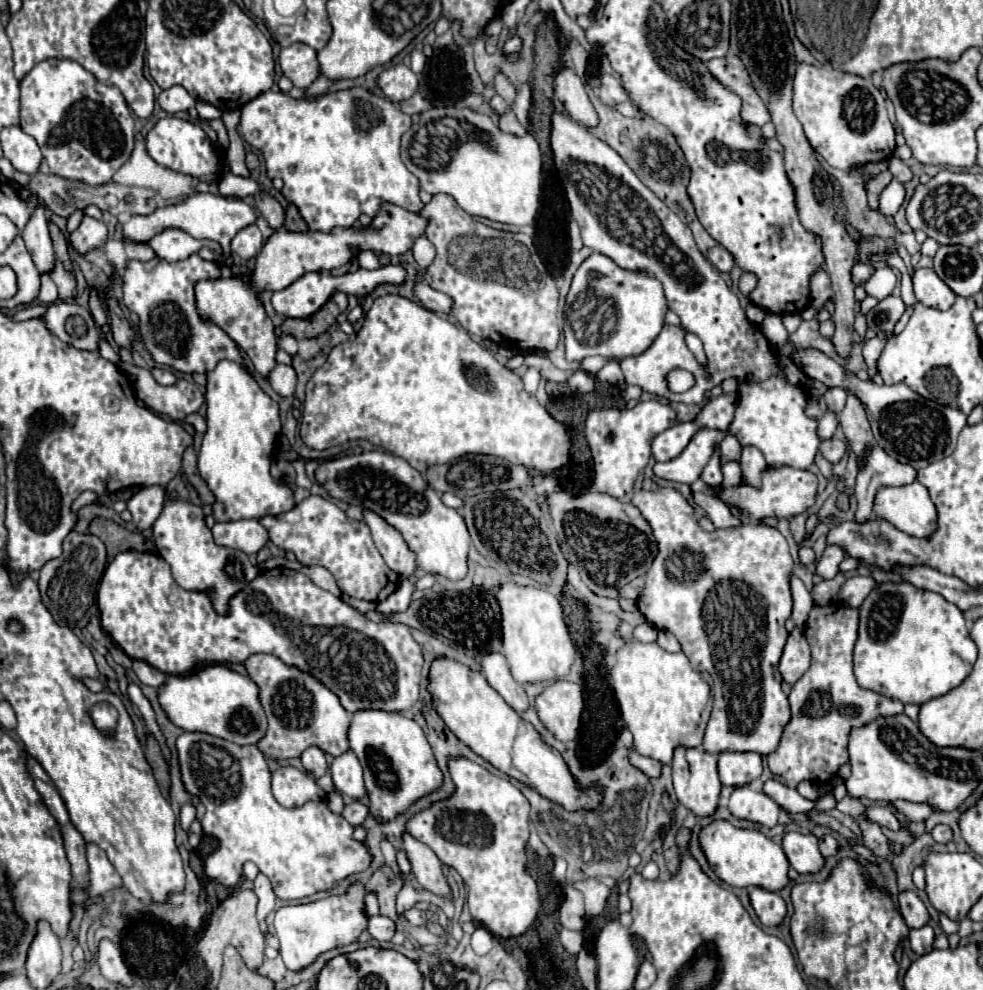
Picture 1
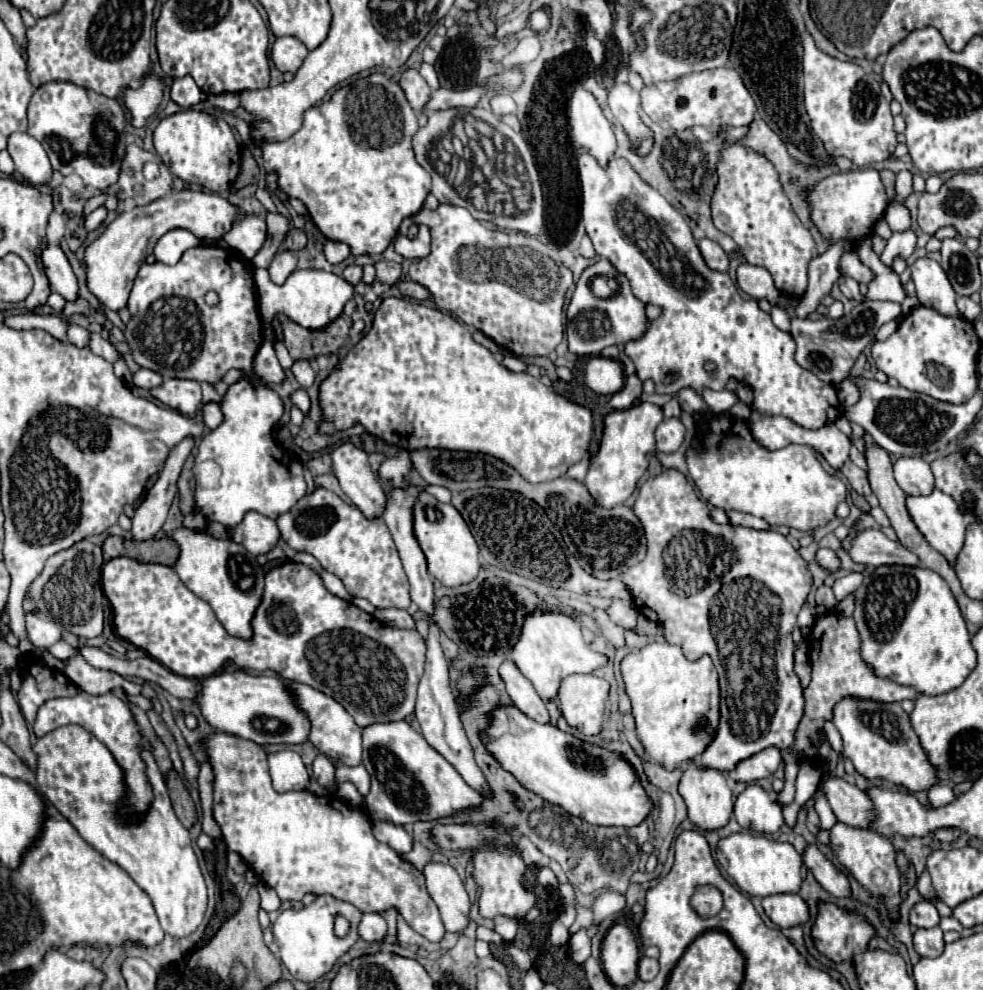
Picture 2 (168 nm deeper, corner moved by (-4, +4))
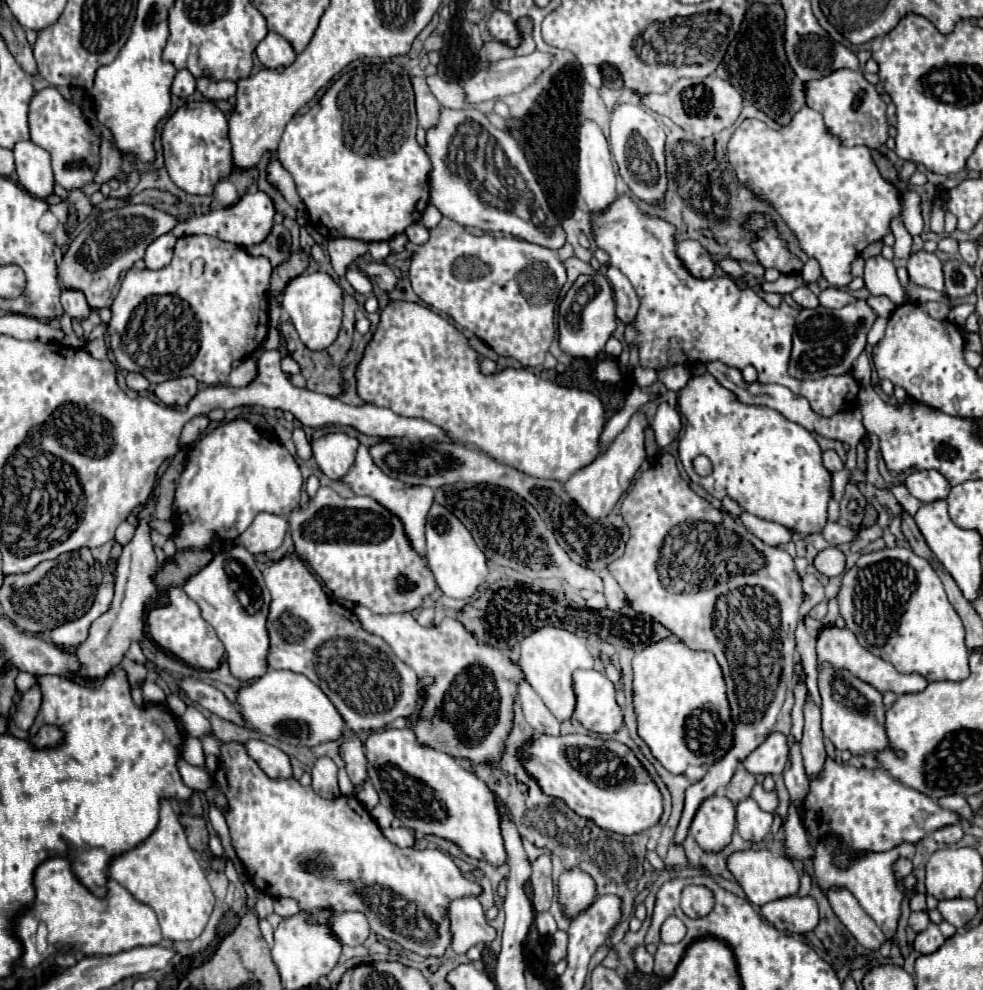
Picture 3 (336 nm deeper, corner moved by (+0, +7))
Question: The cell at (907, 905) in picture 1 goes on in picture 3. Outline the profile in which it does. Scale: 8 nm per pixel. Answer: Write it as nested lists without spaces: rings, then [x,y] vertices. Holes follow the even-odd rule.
[[[917,911],[917,913],[911,913],[909,917],[909,927],[915,931],[915,933],[921,933],[923,929],[927,929],[927,925],[931,923],[927,911]]]

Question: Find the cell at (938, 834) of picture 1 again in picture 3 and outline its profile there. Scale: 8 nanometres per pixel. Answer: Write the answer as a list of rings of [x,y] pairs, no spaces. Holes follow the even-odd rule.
[[[959,823],[947,825],[947,827],[937,829],[937,831],[933,833],[933,839],[935,839],[939,845],[955,845],[961,837],[963,837],[963,827],[961,827]]]

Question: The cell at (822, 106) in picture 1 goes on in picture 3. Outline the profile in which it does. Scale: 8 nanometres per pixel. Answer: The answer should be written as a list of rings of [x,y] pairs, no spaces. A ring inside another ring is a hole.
[[[837,69],[821,79],[813,79],[805,83],[805,101],[807,107],[821,113],[825,127],[831,135],[841,139],[841,145],[865,145],[869,149],[877,149],[885,145],[889,139],[889,123],[887,123],[887,105],[877,93],[877,89],[863,77],[861,71],[853,69]]]

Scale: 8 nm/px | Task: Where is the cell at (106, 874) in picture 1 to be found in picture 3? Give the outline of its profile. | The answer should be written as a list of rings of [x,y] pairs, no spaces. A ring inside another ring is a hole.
[[[57,855],[43,861],[35,871],[33,885],[33,903],[17,913],[11,927],[11,933],[25,947],[17,965],[31,969],[39,965],[49,953],[59,952],[63,947],[79,945],[79,951],[89,957],[115,955],[133,947],[161,943],[161,927],[157,923],[155,911],[149,905],[143,905],[141,901],[131,897],[131,893],[113,877],[107,877],[105,895],[95,895],[79,881],[79,877],[73,871],[71,859],[65,855]]]

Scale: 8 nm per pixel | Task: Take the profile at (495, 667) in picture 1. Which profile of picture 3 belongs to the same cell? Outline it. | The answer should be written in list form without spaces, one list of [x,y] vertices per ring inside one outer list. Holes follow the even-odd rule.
[[[521,681],[517,687],[519,693],[519,703],[523,707],[525,721],[539,733],[547,735],[559,735],[559,721],[555,715],[543,705],[541,697],[533,691],[533,687],[527,681]]]

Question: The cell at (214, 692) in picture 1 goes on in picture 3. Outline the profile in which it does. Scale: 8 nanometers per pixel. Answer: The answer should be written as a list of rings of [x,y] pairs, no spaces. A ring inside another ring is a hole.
[[[269,669],[255,681],[241,685],[237,689],[237,705],[245,723],[253,731],[291,745],[313,747],[325,741],[341,739],[345,731],[345,723],[327,699],[327,695],[307,677],[291,671]]]

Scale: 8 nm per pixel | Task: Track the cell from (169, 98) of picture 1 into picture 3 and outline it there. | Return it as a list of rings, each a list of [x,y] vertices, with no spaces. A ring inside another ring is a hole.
[[[187,69],[177,71],[173,85],[171,85],[171,93],[181,97],[181,99],[187,99],[193,91],[195,91],[195,77]]]

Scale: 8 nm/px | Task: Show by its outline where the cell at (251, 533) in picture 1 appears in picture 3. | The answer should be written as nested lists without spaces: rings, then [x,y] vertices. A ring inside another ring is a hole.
[[[259,513],[253,523],[235,539],[249,553],[269,553],[281,547],[287,533],[287,519],[271,513]]]

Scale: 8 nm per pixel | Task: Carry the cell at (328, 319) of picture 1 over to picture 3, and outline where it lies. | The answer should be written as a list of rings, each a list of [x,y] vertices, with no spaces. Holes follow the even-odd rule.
[[[347,295],[347,297],[345,297],[345,307],[343,307],[345,315],[343,315],[341,331],[339,331],[339,335],[337,335],[337,339],[335,339],[327,349],[323,349],[323,351],[311,351],[311,349],[299,339],[299,335],[297,335],[297,331],[295,331],[295,327],[293,327],[291,323],[281,323],[279,329],[281,329],[281,335],[285,337],[287,351],[289,351],[289,355],[301,365],[301,373],[303,373],[303,377],[305,377],[305,381],[307,381],[307,389],[317,391],[317,393],[325,393],[325,395],[331,395],[331,397],[337,397],[337,395],[341,393],[343,381],[341,381],[341,369],[339,369],[339,365],[341,365],[343,357],[347,355],[347,351],[349,351],[349,347],[351,347],[351,341],[353,341],[355,309],[357,309],[357,301],[355,301],[351,295]]]

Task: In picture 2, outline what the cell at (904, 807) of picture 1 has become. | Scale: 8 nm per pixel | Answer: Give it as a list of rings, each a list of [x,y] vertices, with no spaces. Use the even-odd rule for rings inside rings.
[[[935,784],[935,786],[929,790],[929,802],[931,802],[931,806],[935,806],[935,808],[945,806],[945,804],[949,804],[949,802],[953,802],[953,800],[955,800],[955,792],[953,792],[953,788],[947,786],[947,784]]]

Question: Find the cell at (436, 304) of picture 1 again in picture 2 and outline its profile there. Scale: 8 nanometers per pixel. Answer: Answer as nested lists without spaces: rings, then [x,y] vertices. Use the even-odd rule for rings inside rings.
[[[407,280],[407,282],[399,282],[397,288],[399,288],[399,292],[401,292],[403,296],[415,298],[415,300],[427,300],[427,298],[429,298],[427,290],[425,290],[421,284],[415,284],[415,282],[411,282],[411,280]]]

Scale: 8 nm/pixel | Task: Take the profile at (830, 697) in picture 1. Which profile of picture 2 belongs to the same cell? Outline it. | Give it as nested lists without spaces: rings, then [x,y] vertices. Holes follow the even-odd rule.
[[[835,612],[821,616],[815,622],[813,632],[809,634],[809,650],[811,650],[809,654],[811,654],[813,674],[811,674],[809,688],[805,688],[805,716],[797,732],[797,742],[795,742],[797,752],[795,754],[783,752],[785,786],[781,792],[775,794],[775,802],[781,806],[791,804],[795,798],[795,776],[799,770],[799,762],[803,758],[819,756],[819,732],[817,730],[823,728],[825,720],[831,720],[831,710],[841,698],[855,696],[855,698],[867,698],[867,700],[877,700],[877,702],[901,702],[905,698],[915,700],[919,694],[911,686],[901,686],[901,684],[895,684],[893,680],[879,678],[873,674],[873,668],[861,658],[861,638],[859,638],[853,618],[847,618]]]

